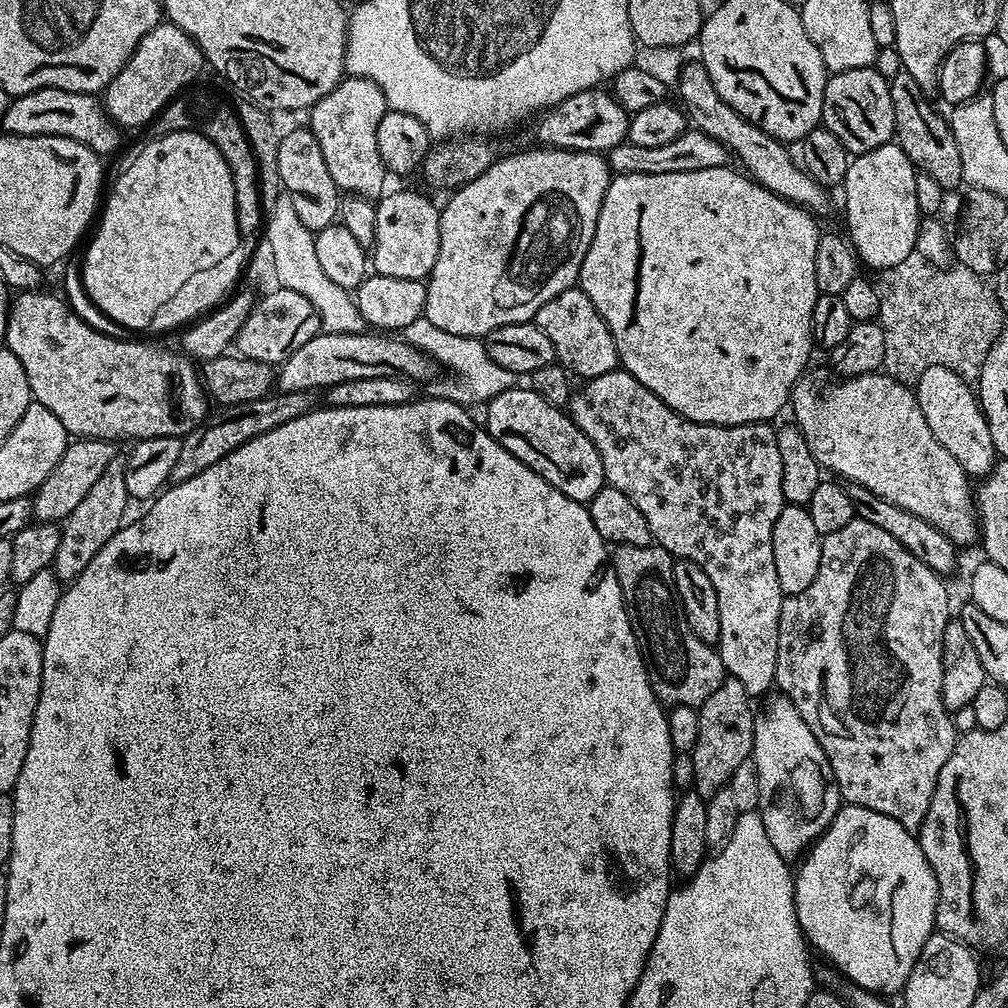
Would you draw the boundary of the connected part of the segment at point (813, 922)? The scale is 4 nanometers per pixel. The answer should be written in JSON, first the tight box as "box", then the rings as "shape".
{"box":[794,804,940,994],"shape":[[[844,804],[837,810],[828,829],[818,837],[816,843],[812,845],[807,855],[799,861],[799,864],[800,869],[797,867],[794,872],[796,913],[805,940],[815,951],[817,948],[849,980],[847,982],[849,985],[865,988],[867,992],[877,994],[899,993],[904,987],[906,978],[910,978],[910,970],[914,970],[914,962],[918,962],[918,958],[922,954],[922,946],[926,946],[926,942],[932,937],[936,928],[936,903],[940,897],[940,891],[938,890],[938,882],[934,878],[934,870],[930,866],[930,862],[926,862],[926,854],[922,854],[919,839],[913,833],[908,832],[906,826],[902,826],[902,822],[894,822],[894,818],[890,818],[886,814],[878,814],[878,810],[870,810],[866,806],[858,806],[857,804]]]}

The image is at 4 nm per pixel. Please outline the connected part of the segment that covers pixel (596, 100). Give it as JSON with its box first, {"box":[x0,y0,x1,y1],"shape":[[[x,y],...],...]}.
{"box":[535,86,630,154],"shape":[[[600,86],[587,88],[539,113],[535,121],[536,136],[540,139],[537,141],[550,148],[607,154],[614,146],[628,140],[629,119],[630,114],[618,103],[611,91]]]}

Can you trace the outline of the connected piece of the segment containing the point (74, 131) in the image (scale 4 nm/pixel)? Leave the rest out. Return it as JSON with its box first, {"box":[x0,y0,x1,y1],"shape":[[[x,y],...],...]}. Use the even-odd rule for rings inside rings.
{"box":[2,88,122,154],"shape":[[[57,88],[34,90],[25,96],[9,99],[2,124],[3,131],[9,136],[65,136],[82,142],[97,154],[114,151],[122,135],[121,129],[109,120],[103,103],[93,93]]]}

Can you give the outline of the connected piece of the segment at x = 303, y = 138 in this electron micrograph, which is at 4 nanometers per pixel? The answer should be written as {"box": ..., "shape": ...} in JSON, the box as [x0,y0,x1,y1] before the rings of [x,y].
{"box":[278,126,342,233],"shape":[[[301,126],[293,132],[285,131],[281,135],[278,142],[278,174],[281,184],[292,196],[294,210],[298,210],[298,222],[301,229],[318,233],[326,226],[337,223],[342,193],[334,182],[334,178],[330,178],[326,158],[322,158],[318,138],[314,138],[311,128]]]}

